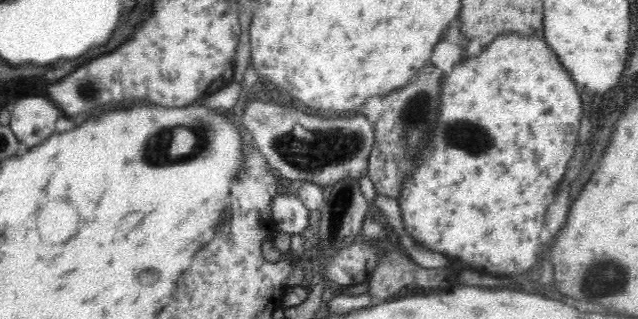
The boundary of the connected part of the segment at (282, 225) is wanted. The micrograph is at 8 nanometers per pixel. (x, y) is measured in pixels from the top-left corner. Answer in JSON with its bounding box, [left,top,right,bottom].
[272,193,314,236]

